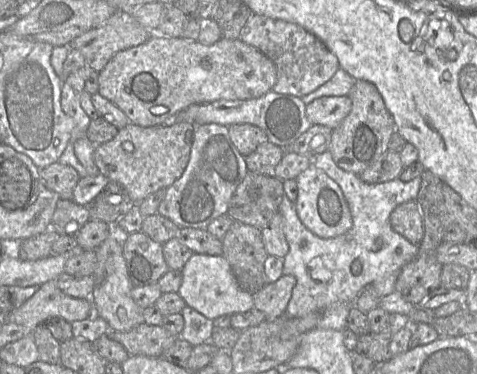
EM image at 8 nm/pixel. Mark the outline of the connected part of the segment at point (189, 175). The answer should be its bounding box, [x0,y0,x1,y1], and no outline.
[157,125,247,230]

